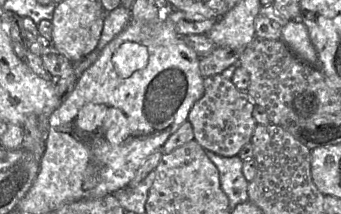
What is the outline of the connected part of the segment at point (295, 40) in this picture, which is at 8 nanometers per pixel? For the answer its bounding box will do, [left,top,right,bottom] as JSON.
[280,20,317,66]

